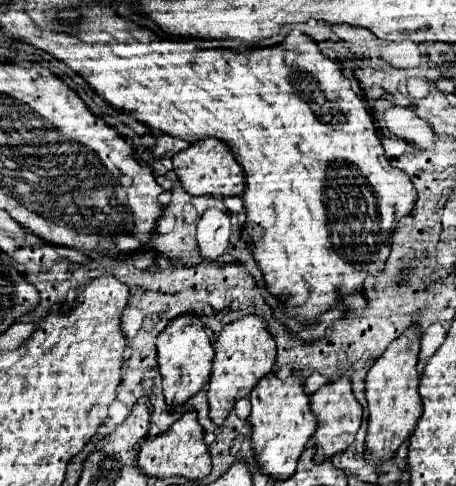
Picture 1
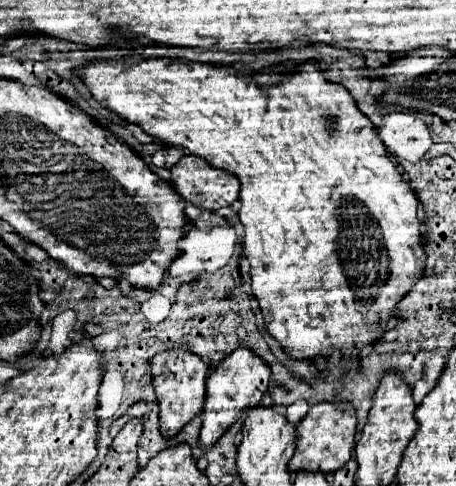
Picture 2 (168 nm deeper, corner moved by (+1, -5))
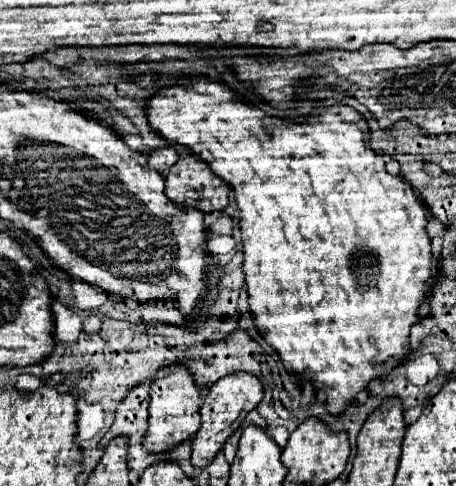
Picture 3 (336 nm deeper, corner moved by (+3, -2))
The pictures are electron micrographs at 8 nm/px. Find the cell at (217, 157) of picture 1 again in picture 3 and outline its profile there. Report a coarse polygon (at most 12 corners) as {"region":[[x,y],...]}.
{"region":[[194,155],[166,177],[174,203],[224,211],[230,185]]}

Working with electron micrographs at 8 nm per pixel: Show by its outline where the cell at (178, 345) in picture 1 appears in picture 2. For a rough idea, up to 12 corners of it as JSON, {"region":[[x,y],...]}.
{"region":[[186,346],[152,358],[160,430],[204,406],[208,364]]}

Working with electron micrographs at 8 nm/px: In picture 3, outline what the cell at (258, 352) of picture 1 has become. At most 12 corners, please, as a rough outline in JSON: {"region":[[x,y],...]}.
{"region":[[228,375],[208,389],[192,465],[214,461],[262,401],[254,375]]}

